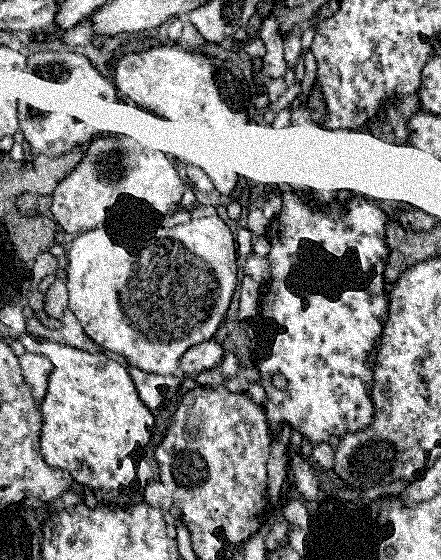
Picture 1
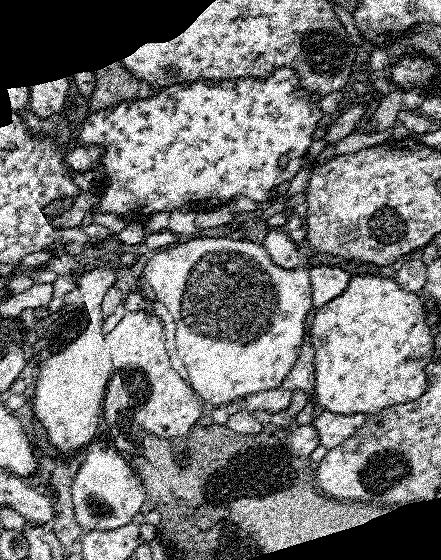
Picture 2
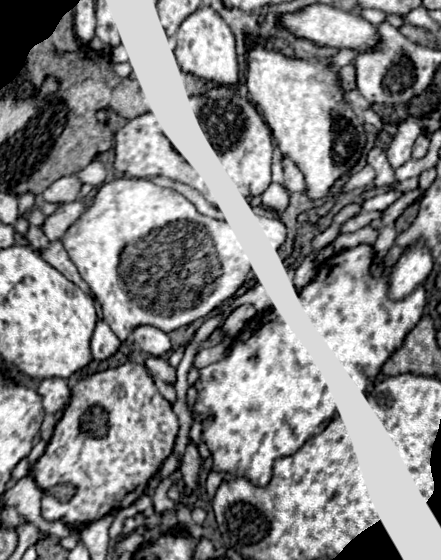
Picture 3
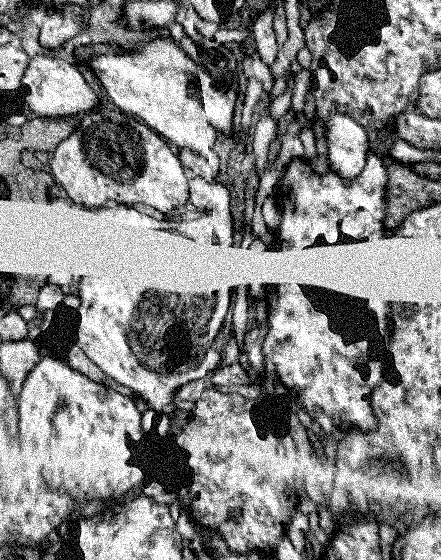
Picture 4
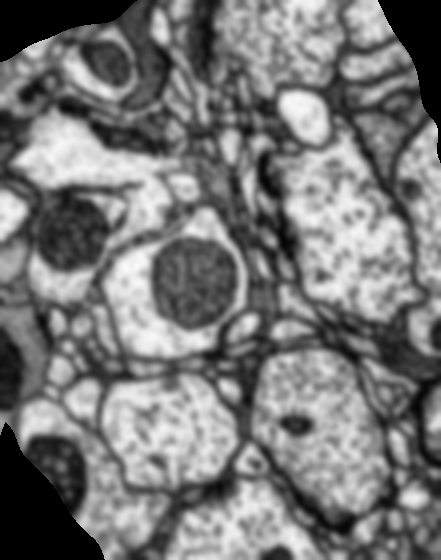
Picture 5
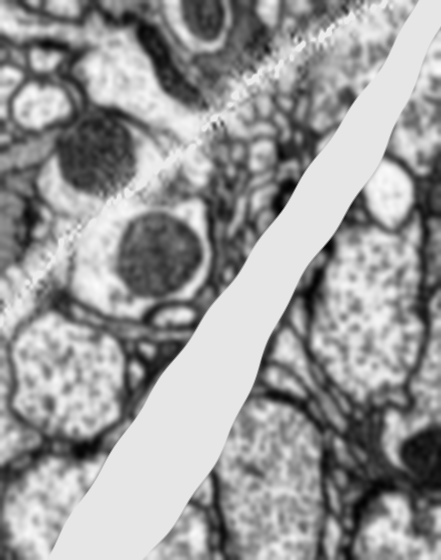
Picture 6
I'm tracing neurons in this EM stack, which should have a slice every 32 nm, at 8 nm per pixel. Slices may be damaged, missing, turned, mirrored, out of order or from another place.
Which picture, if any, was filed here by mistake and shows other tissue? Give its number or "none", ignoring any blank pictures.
none

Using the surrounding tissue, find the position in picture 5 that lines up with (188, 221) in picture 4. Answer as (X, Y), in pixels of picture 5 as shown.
(183, 221)

